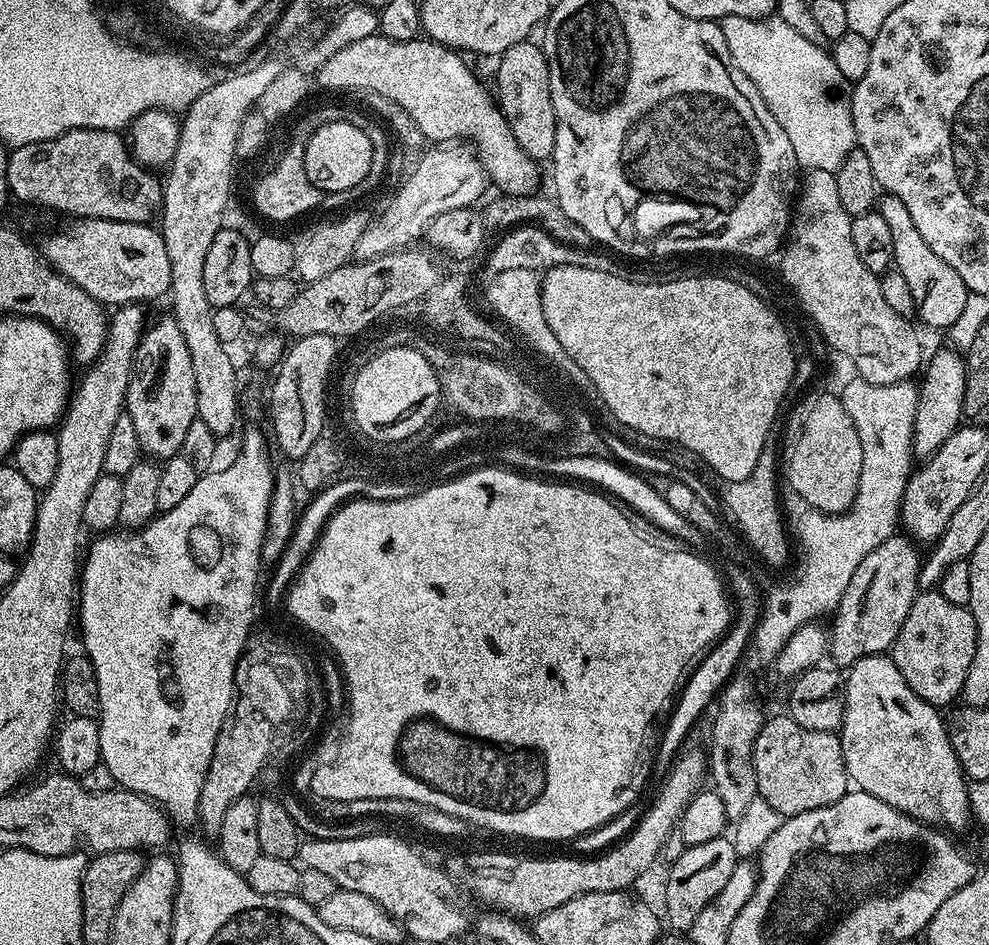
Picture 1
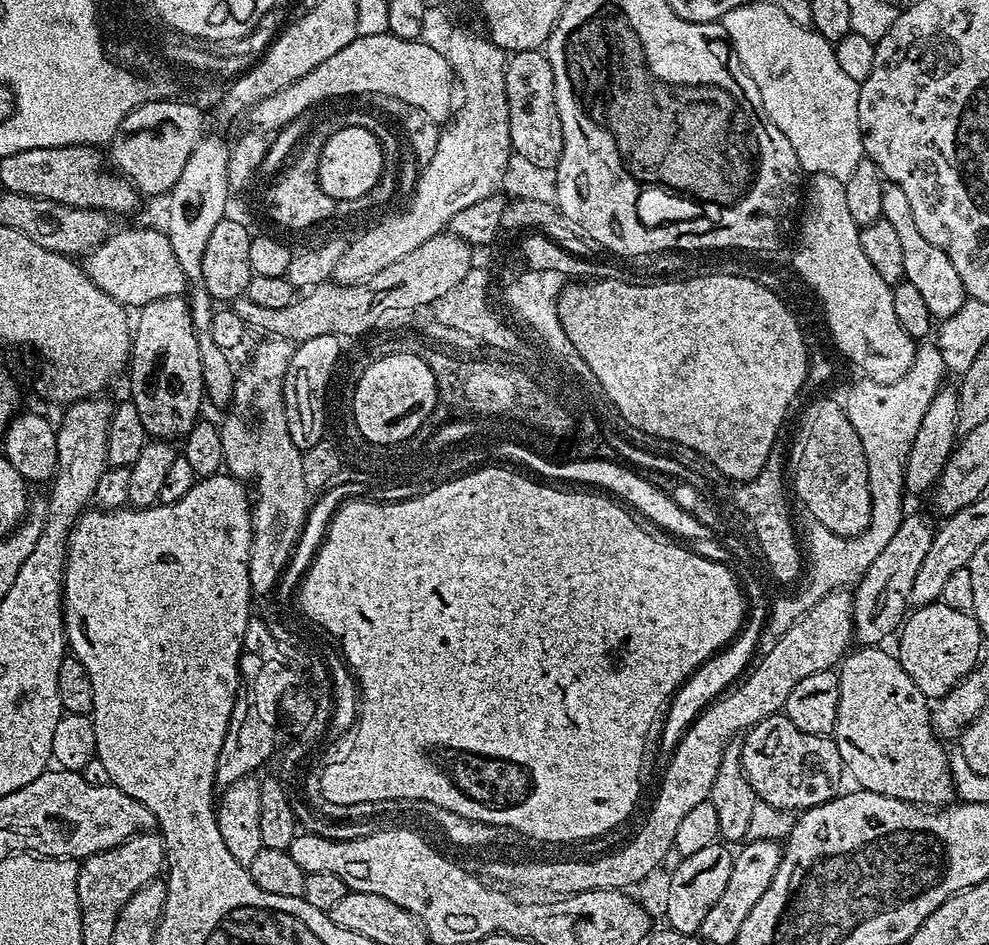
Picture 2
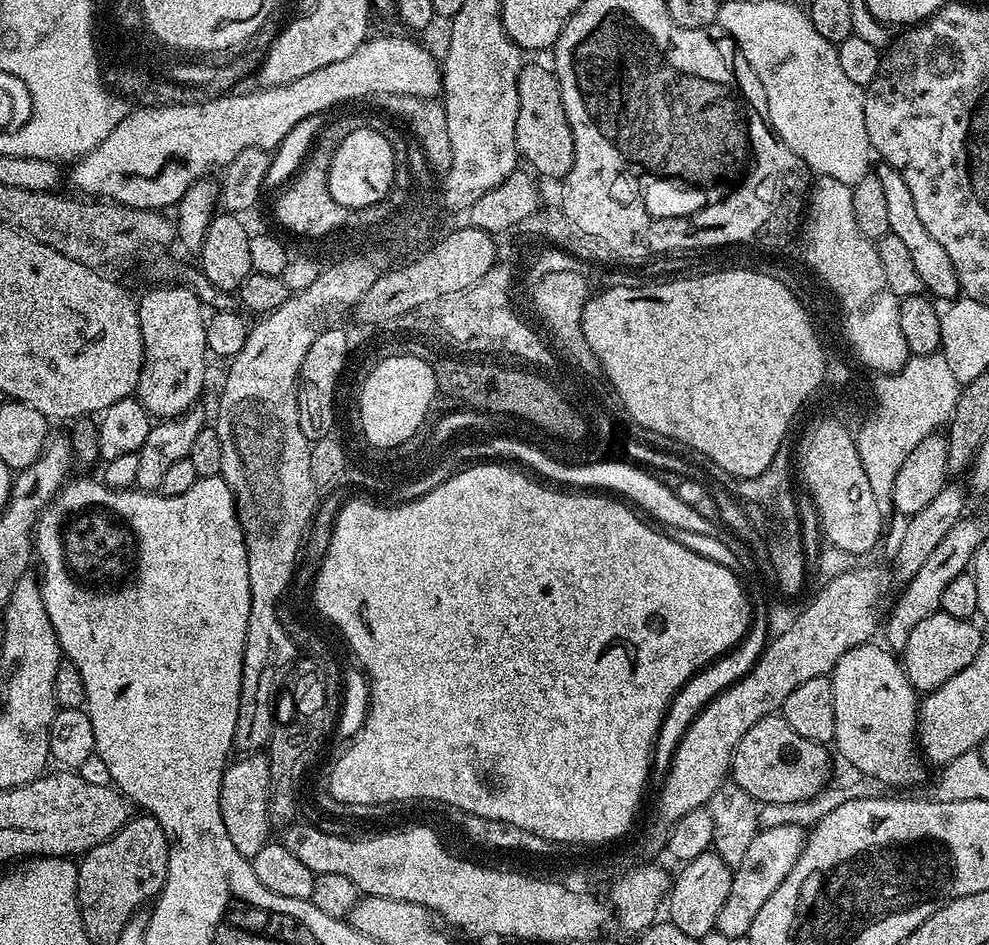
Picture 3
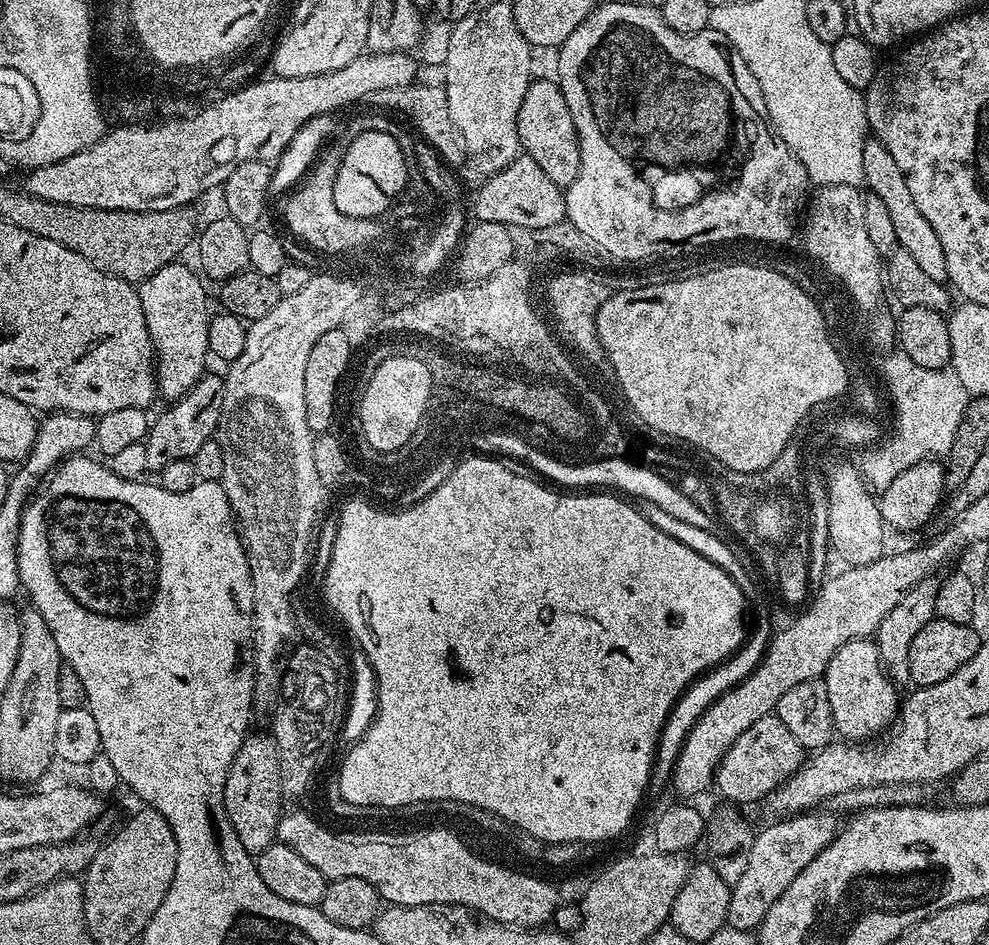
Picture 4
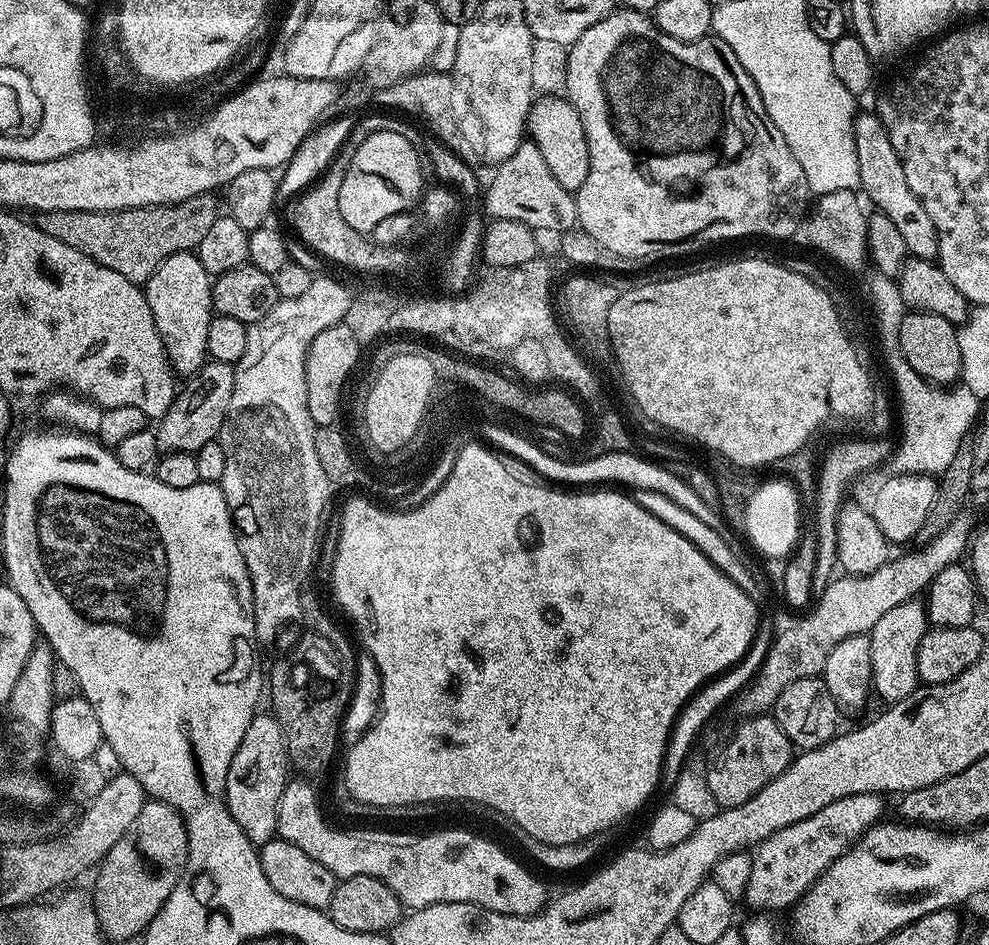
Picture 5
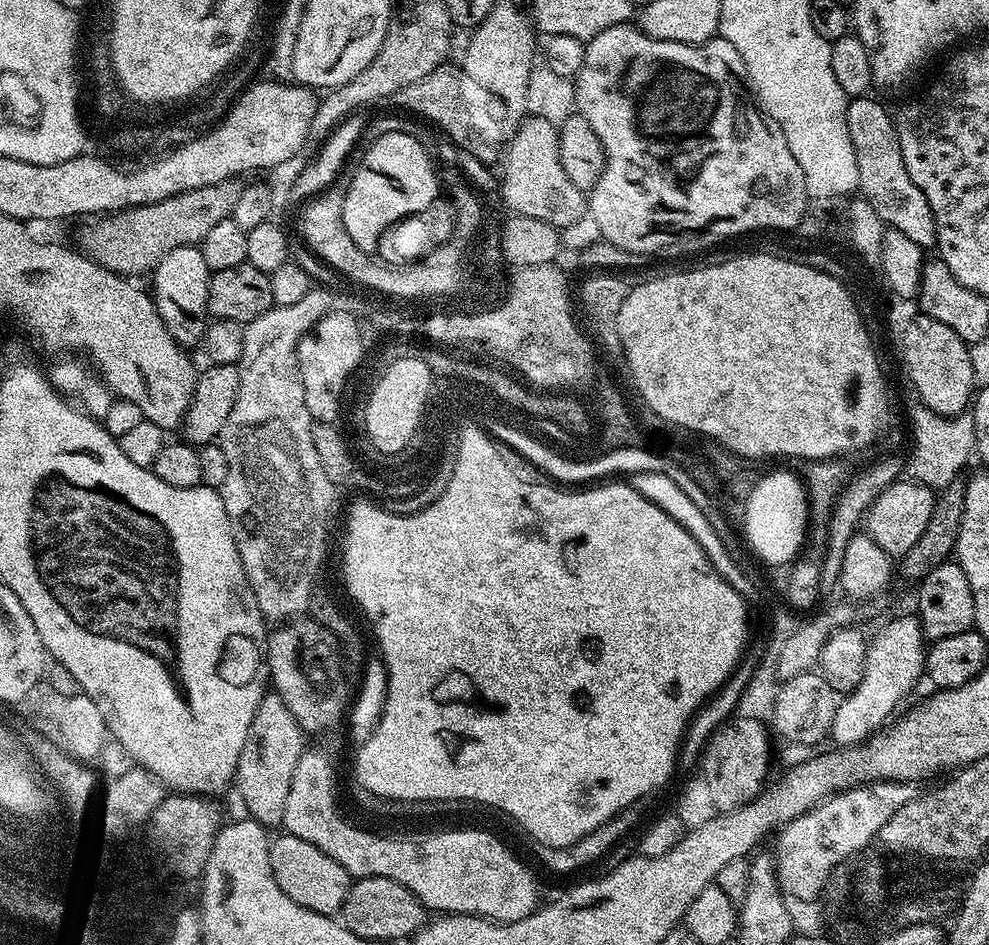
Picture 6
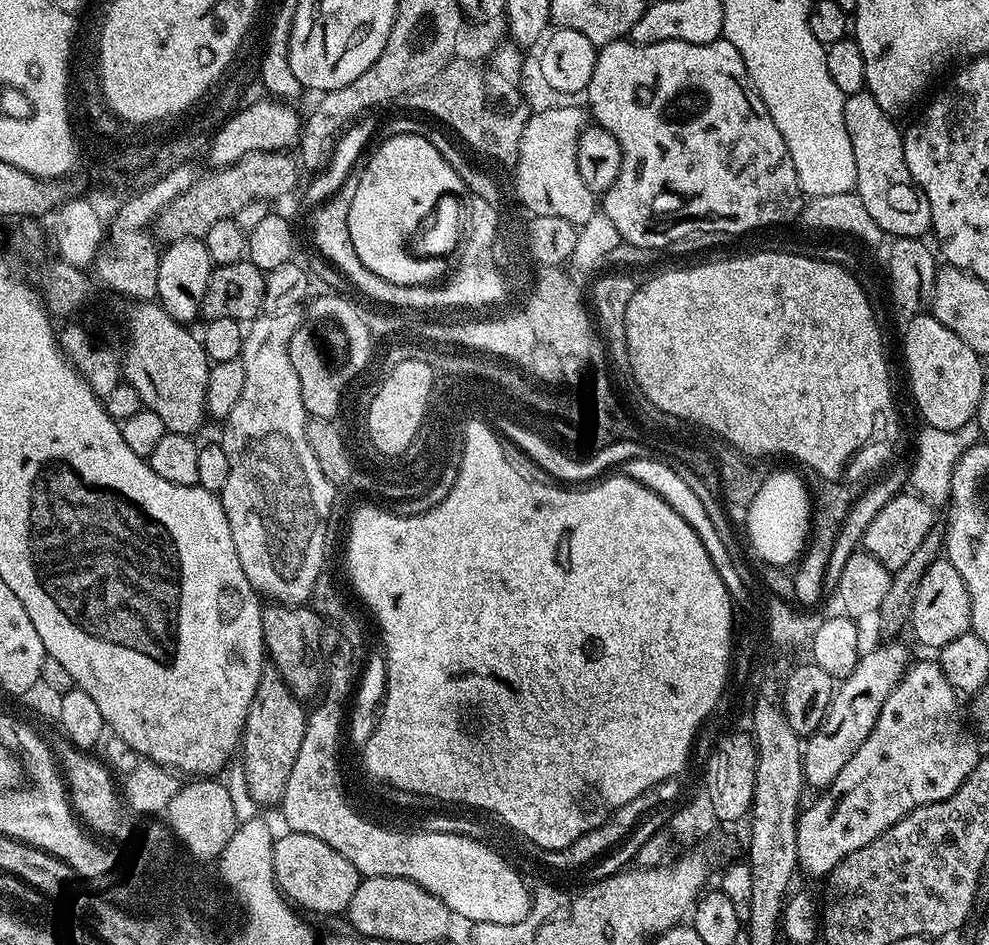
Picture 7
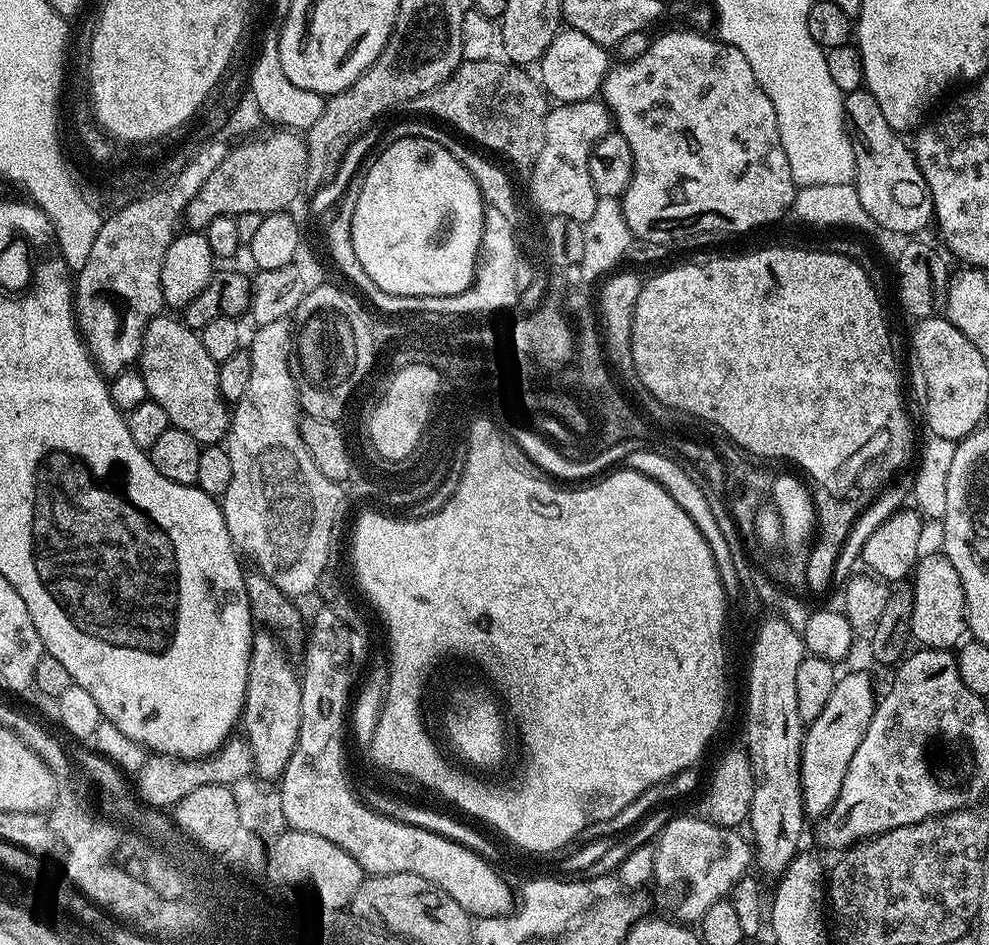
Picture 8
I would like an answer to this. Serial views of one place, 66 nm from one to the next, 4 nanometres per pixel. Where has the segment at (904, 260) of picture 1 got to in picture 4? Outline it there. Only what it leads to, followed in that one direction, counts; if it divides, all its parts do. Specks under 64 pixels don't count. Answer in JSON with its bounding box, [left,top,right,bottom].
[862,138,947,282]

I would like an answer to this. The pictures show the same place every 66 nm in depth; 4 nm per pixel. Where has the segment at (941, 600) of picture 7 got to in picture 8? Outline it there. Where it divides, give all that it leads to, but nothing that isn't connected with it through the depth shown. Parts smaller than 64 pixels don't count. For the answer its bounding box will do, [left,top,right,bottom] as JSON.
[910,550,968,649]

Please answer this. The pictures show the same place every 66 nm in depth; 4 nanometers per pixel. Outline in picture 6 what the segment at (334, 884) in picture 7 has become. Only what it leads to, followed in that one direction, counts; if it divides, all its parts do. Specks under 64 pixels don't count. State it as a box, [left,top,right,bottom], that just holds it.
[268,834,354,917]

